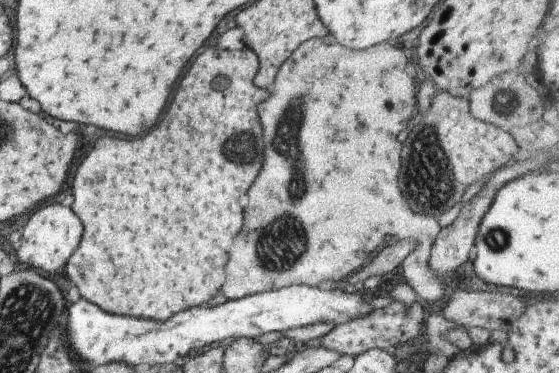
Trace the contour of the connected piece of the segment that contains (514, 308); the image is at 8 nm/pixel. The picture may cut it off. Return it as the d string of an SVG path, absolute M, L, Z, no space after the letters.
M454 290L440 307L440 314L466 329L478 326L494 331L504 325L512 325L523 306L524 300L502 292Z

